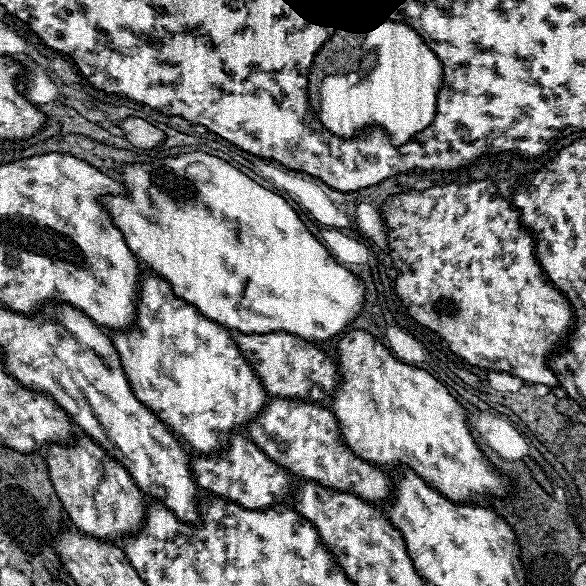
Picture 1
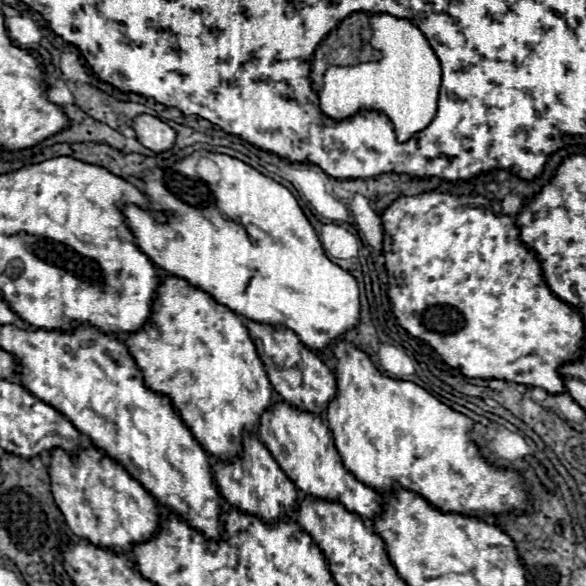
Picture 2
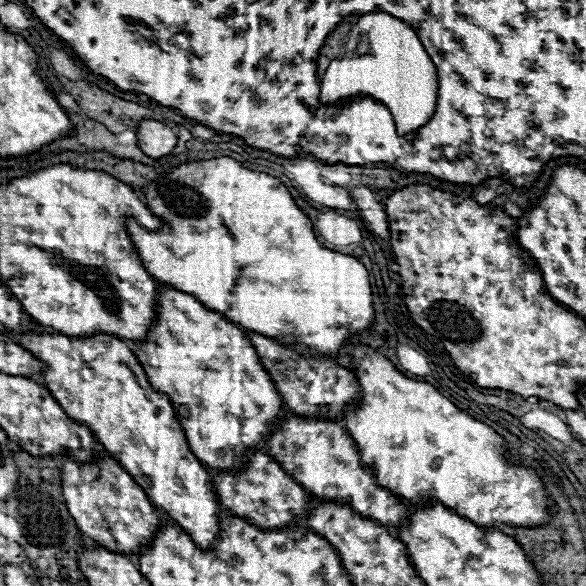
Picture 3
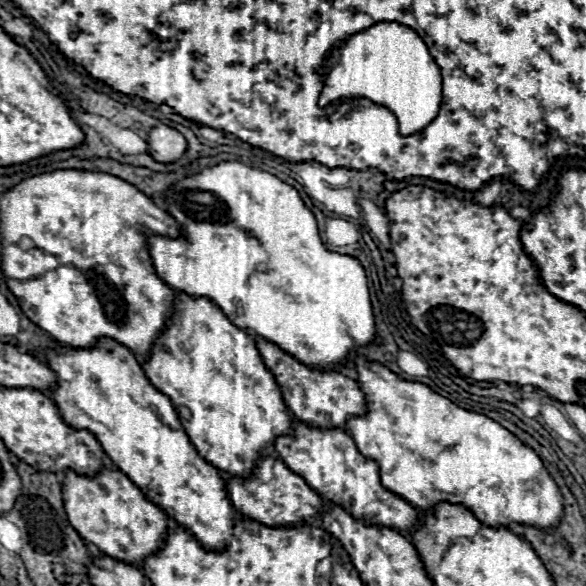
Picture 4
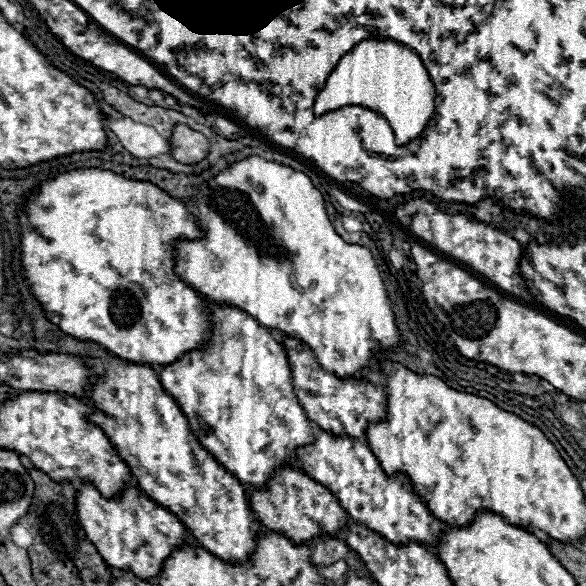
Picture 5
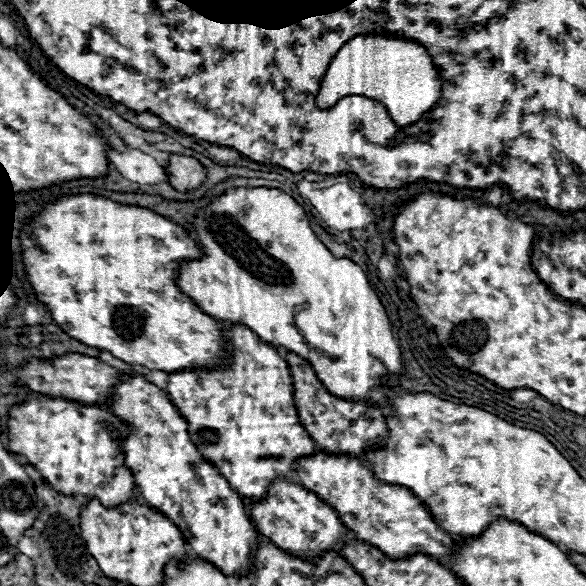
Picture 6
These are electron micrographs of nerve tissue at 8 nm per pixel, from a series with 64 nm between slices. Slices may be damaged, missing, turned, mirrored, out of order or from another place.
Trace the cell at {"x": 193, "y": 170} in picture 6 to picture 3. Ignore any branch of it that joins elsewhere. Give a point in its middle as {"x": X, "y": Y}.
{"x": 156, "y": 140}

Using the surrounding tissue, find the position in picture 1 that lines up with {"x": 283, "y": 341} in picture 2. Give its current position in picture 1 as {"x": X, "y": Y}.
{"x": 286, "y": 348}

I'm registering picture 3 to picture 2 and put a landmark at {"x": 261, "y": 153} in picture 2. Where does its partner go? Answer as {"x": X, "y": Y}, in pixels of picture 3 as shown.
{"x": 253, "y": 150}

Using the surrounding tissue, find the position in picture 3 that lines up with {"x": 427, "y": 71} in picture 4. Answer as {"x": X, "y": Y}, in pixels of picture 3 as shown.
{"x": 424, "y": 70}

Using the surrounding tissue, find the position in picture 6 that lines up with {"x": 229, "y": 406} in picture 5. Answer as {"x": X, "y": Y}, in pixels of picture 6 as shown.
{"x": 228, "y": 413}

